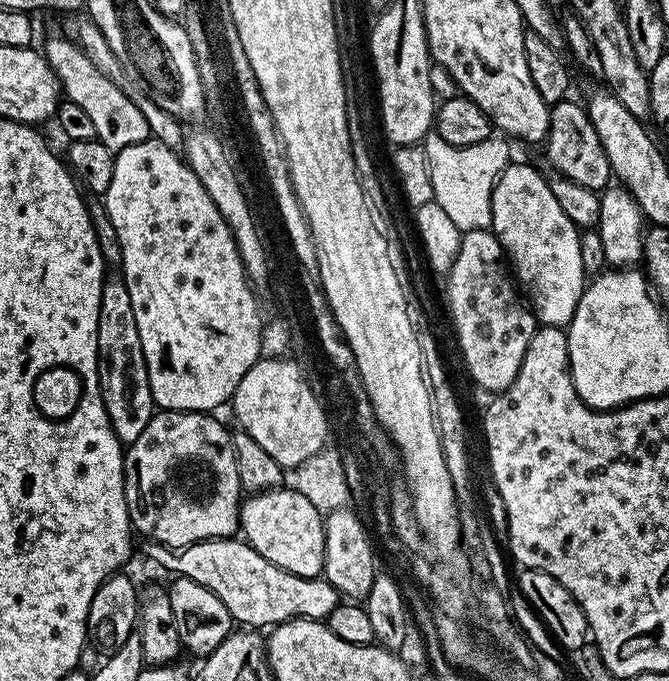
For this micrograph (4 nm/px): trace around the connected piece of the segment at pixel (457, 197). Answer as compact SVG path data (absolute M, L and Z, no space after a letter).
M429 134L422 141L425 156L428 159L430 181L433 183L433 201L454 221L454 226L460 228L461 233L479 228L491 229L491 196L495 188L496 180L510 163L508 157L509 141L504 138L491 138L477 142L470 146L454 146L444 142L437 134Z

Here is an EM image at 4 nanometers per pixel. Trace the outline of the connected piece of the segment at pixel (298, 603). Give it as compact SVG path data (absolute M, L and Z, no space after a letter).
M240 538L203 540L179 549L175 556L175 575L177 577L193 580L206 586L206 590L213 592L222 602L222 606L226 606L226 610L232 615L233 621L237 625L247 626L252 630L264 630L269 626L284 624L288 620L327 621L330 610L334 610L334 606L341 603L342 600L340 593L336 591L336 587L329 580L320 576L302 578L298 574L290 574L286 570L274 566L274 562L262 558L262 554L258 554L258 550L254 550Z

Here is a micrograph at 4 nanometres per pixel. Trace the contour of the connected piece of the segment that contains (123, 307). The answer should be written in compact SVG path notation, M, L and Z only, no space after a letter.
M116 274L107 277L103 284L96 345L99 348L100 389L112 430L121 443L132 443L149 424L154 414L154 405L145 356L142 354L141 338L134 319L134 308L130 303L129 288L125 285L123 277Z

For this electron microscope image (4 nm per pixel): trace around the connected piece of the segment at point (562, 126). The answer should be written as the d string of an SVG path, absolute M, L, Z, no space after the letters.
M565 98L551 105L547 144L548 160L555 171L578 182L578 186L586 186L597 193L609 187L613 179L612 167L606 158L606 150L602 150L602 142L598 142L598 130L594 130L587 107L583 103L575 104L572 98Z

